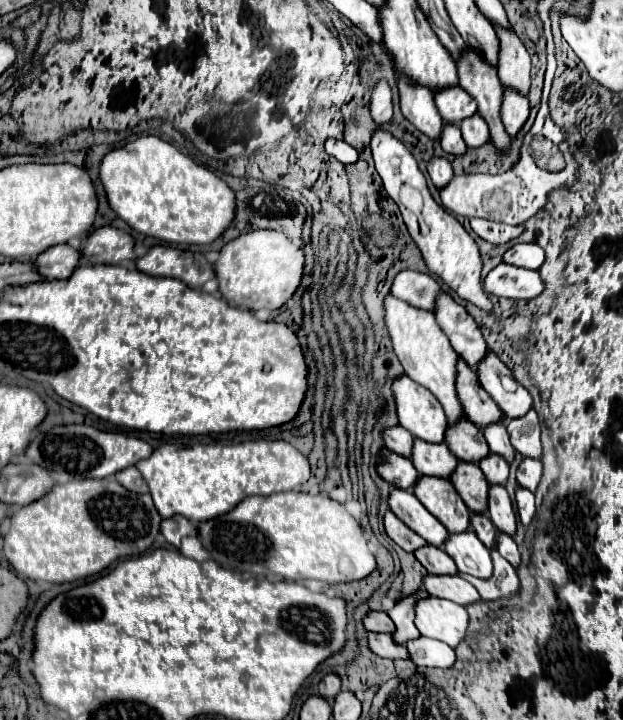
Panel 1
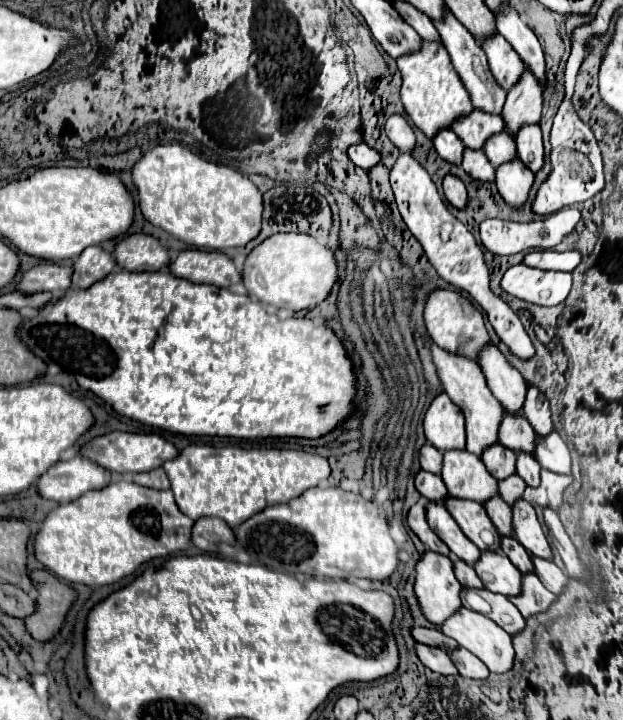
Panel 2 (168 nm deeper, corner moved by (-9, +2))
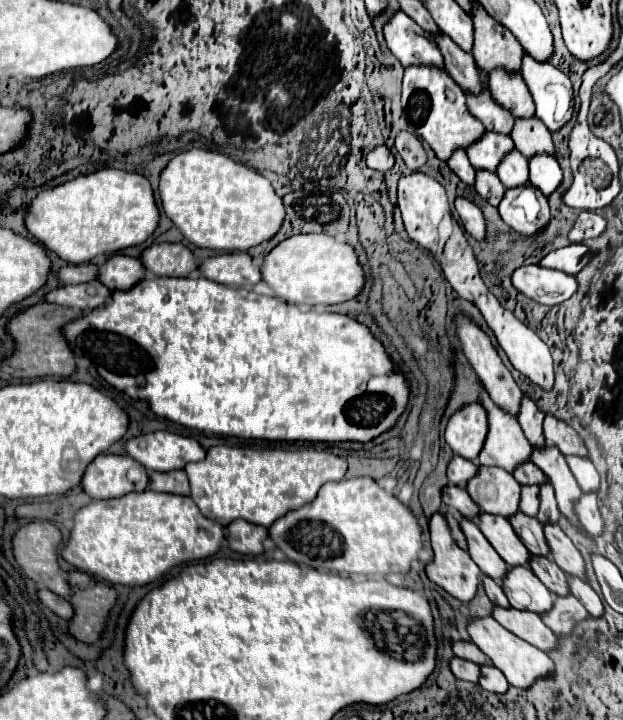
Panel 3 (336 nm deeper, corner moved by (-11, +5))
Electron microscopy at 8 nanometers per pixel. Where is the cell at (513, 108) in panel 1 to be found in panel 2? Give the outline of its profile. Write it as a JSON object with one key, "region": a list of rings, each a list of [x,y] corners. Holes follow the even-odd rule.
{"region":[[[536,124],[522,126],[516,136],[516,144],[518,144],[518,158],[532,172],[538,172],[544,166],[544,146],[542,146],[540,126]]]}

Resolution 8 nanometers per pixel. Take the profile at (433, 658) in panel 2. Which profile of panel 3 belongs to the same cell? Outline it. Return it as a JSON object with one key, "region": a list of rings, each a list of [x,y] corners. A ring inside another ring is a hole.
{"region":[[[452,657],[450,659],[450,671],[458,677],[458,679],[464,679],[464,681],[470,681],[470,683],[478,683],[478,665],[472,663],[472,661],[464,661],[460,657]]]}

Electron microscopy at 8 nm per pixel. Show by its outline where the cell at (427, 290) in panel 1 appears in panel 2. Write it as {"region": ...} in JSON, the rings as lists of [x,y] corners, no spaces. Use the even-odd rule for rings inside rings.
{"region":[[[450,290],[432,292],[426,302],[426,308],[424,308],[424,320],[426,320],[426,328],[428,328],[428,334],[434,340],[434,344],[438,344],[440,348],[444,348],[450,354],[460,354],[460,356],[466,356],[466,358],[478,362],[482,348],[486,344],[490,344],[490,336],[486,332],[482,314],[472,306],[472,302],[468,298],[464,298],[458,292],[450,292]]]}

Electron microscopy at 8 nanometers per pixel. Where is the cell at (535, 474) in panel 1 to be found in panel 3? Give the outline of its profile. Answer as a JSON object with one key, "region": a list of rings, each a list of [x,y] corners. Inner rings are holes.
{"region":[[[584,491],[580,499],[574,501],[574,513],[578,517],[578,523],[582,529],[586,529],[592,535],[602,533],[602,519],[598,513],[598,503],[596,503],[596,493],[594,491]]]}

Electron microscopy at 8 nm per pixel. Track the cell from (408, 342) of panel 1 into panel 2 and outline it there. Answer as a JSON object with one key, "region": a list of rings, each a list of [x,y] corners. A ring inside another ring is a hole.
{"region":[[[432,344],[432,360],[438,368],[438,376],[442,380],[444,392],[452,398],[454,404],[458,404],[466,416],[466,450],[482,456],[482,452],[488,448],[488,444],[498,444],[498,424],[502,424],[502,404],[494,398],[490,388],[486,386],[486,378],[480,372],[480,366],[464,356],[448,354],[446,350]]]}

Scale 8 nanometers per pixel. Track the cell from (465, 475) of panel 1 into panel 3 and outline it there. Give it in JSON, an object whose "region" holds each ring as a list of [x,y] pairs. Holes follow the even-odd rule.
{"region":[[[514,513],[508,517],[508,521],[528,551],[532,551],[534,555],[548,557],[548,547],[544,545],[544,533],[538,519],[528,517],[524,513]]]}

